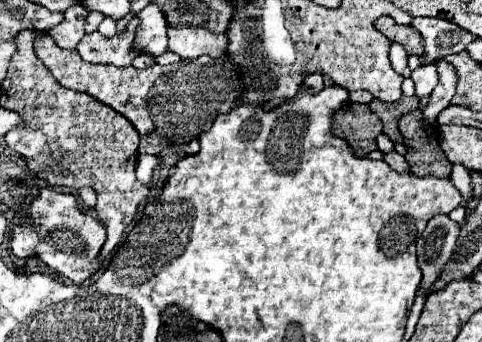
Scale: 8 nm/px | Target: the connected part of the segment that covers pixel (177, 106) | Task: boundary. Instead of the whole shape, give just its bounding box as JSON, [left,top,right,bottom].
[33,33,243,155]

